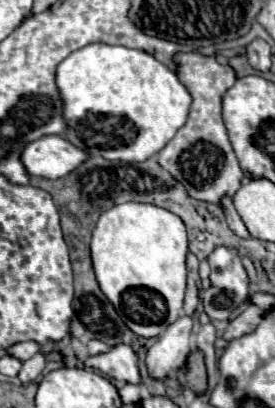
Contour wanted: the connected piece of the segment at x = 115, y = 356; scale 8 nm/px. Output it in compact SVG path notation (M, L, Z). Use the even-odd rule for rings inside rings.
M119 345L111 347L111 351L89 357L87 367L99 369L103 375L121 379L127 383L141 383L139 367L137 367L137 353L129 345Z

